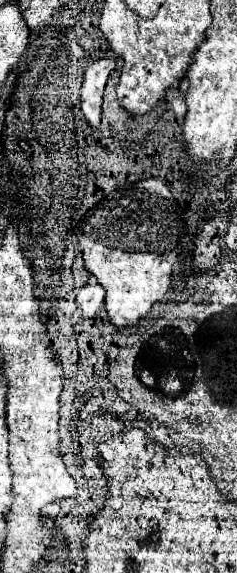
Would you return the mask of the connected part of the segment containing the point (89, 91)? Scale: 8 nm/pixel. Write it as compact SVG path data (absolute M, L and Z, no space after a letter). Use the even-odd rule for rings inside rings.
M100 59L100 61L94 61L92 65L88 65L84 71L84 83L82 83L80 99L82 99L82 113L92 127L100 125L102 91L104 91L106 79L114 67L116 67L114 59Z

